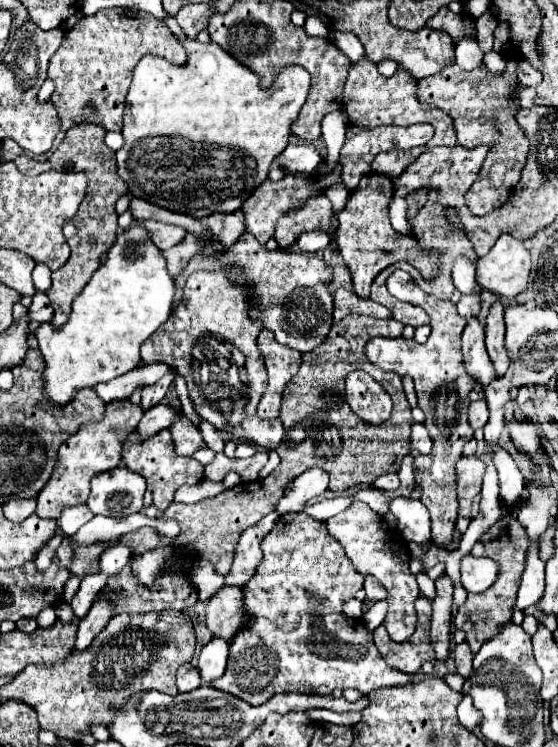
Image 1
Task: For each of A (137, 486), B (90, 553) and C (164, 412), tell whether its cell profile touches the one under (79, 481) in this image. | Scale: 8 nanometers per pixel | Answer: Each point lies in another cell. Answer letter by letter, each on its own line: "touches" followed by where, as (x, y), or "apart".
A: touches (94, 475)
B: apart
C: touches (140, 419)

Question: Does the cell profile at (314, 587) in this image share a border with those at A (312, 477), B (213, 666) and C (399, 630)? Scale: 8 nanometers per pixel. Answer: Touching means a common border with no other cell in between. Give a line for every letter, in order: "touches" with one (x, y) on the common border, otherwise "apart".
A: touches (290, 512)
B: touches (225, 666)
C: touches (343, 549)

